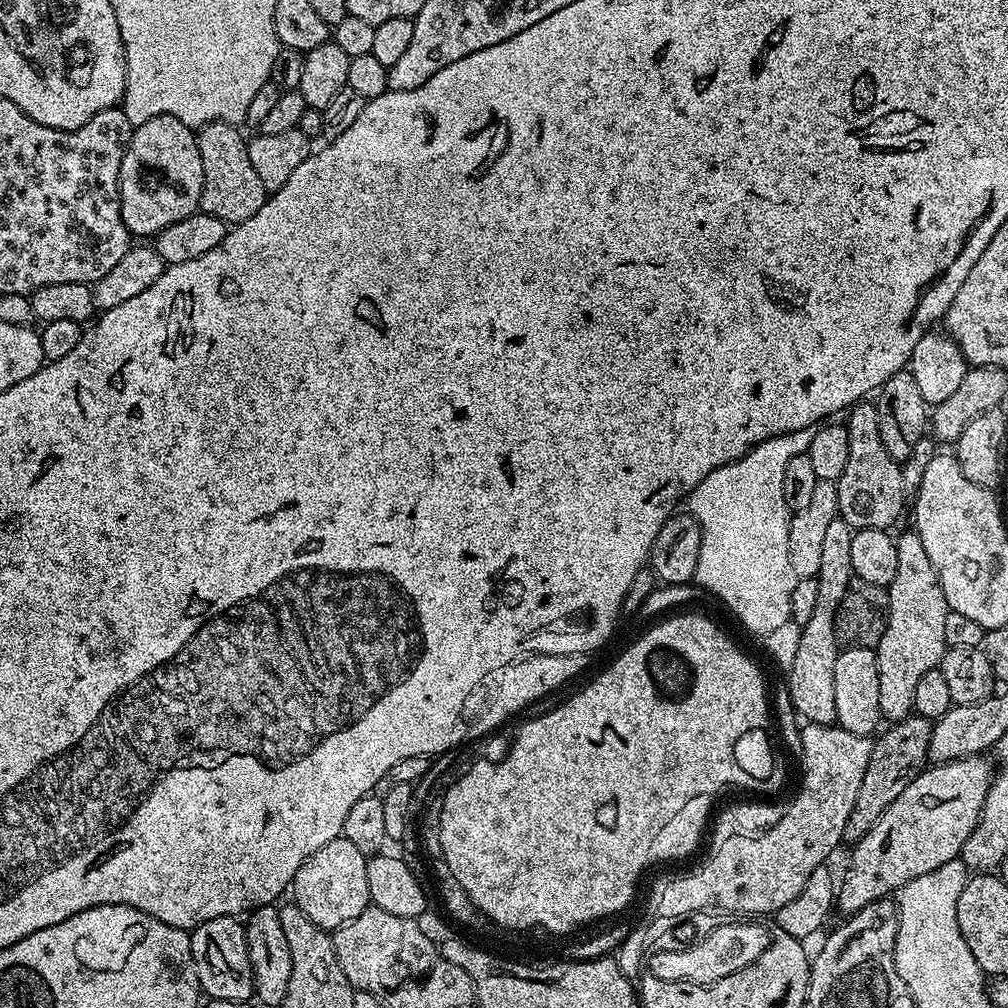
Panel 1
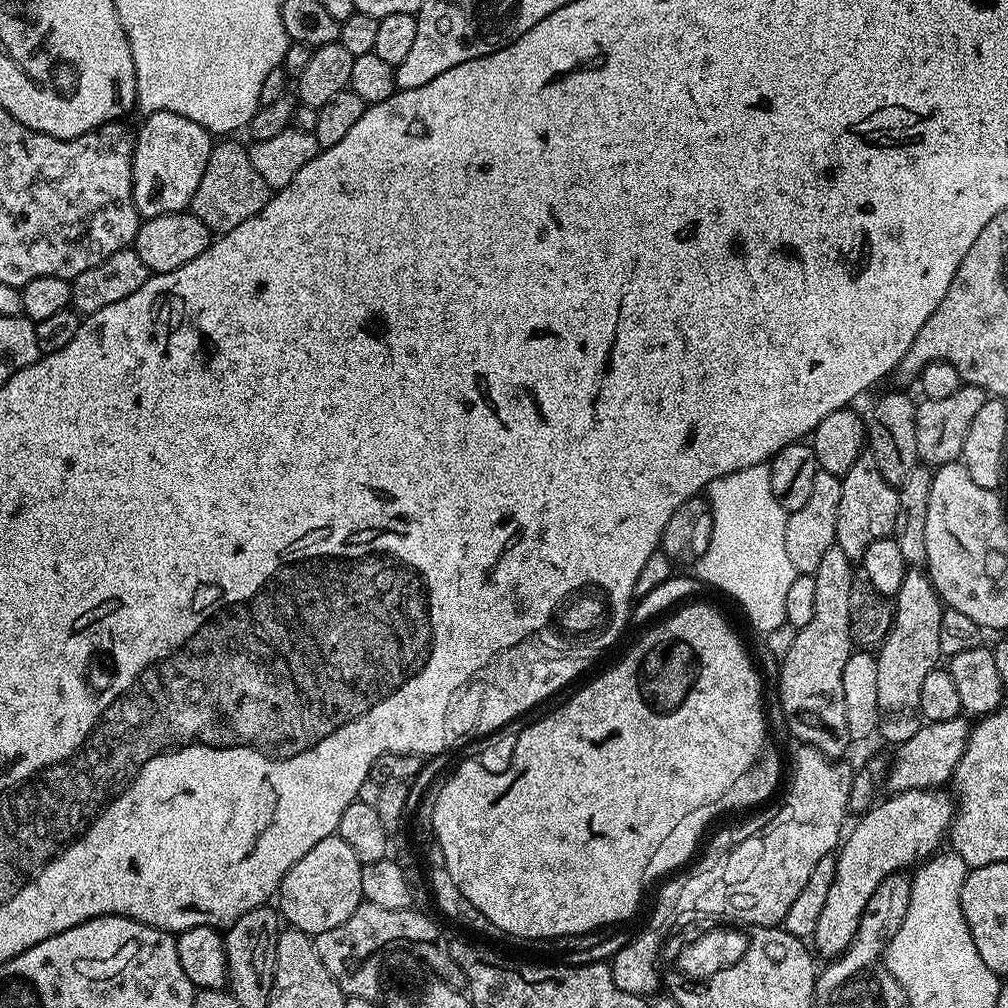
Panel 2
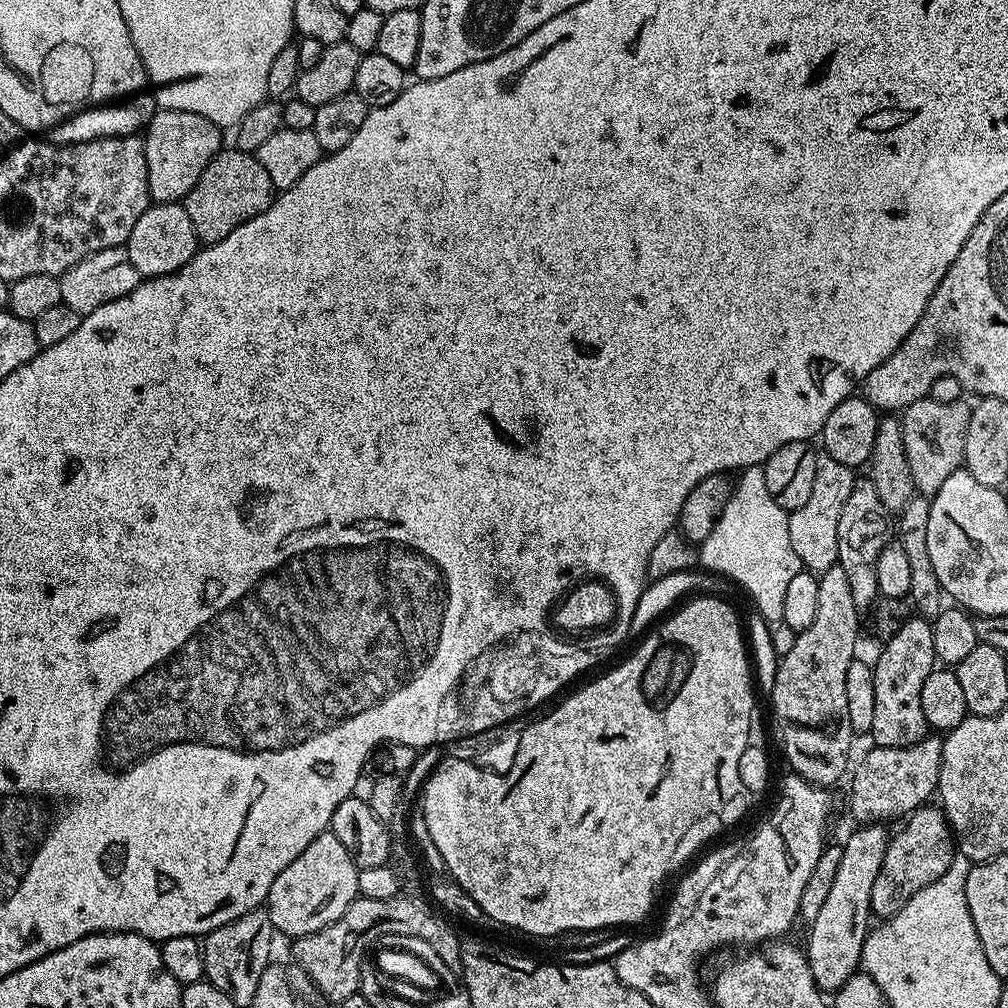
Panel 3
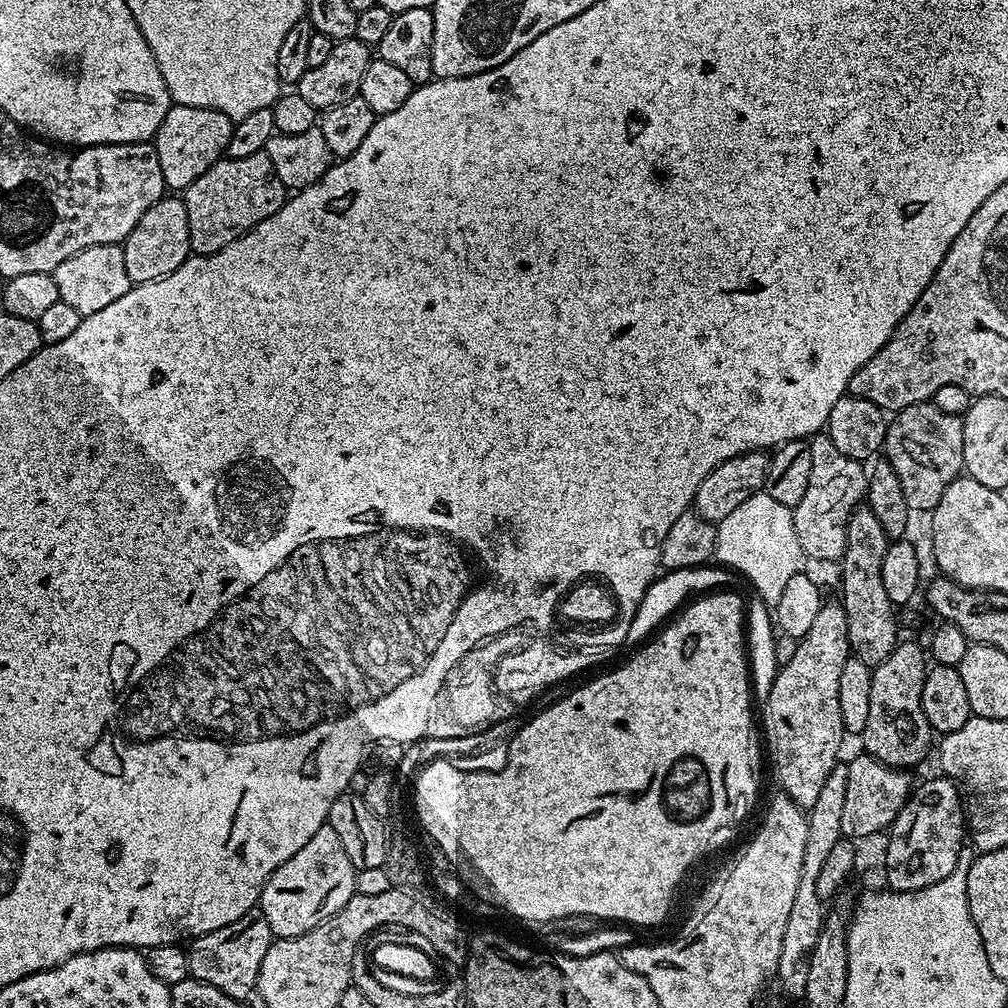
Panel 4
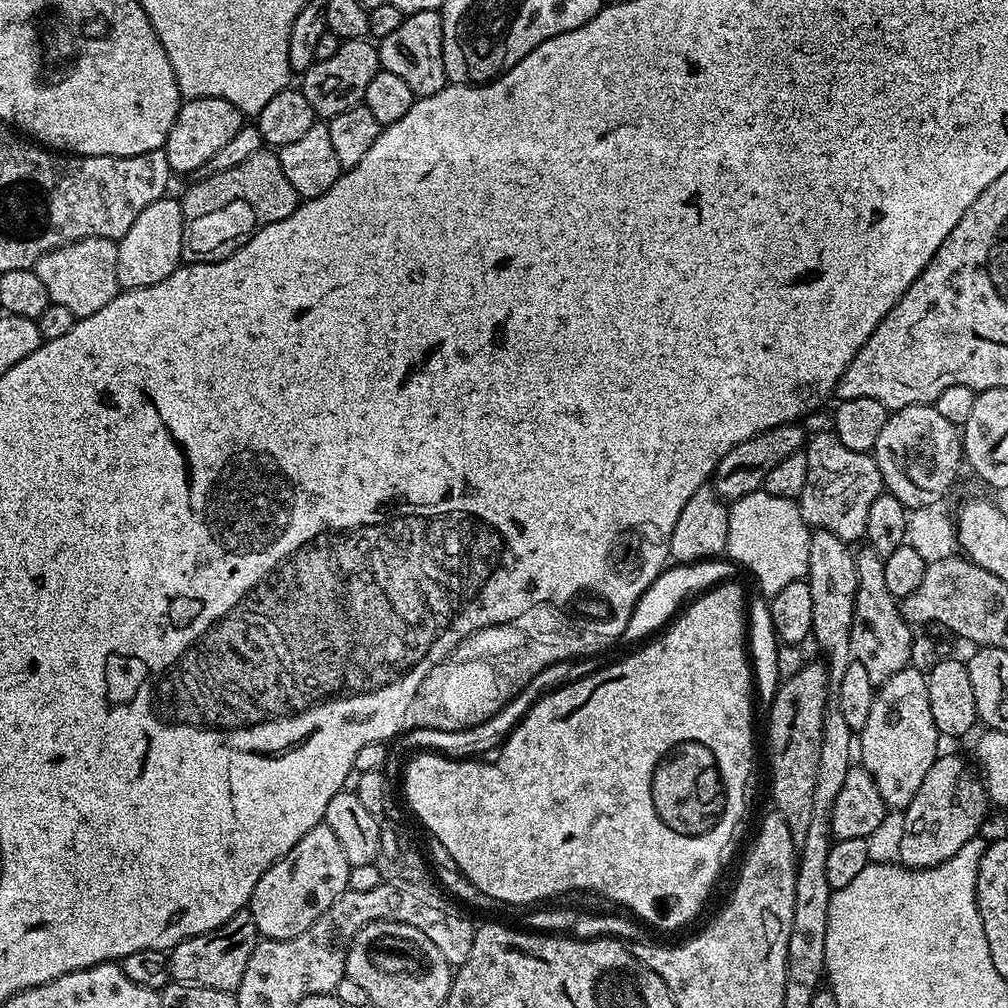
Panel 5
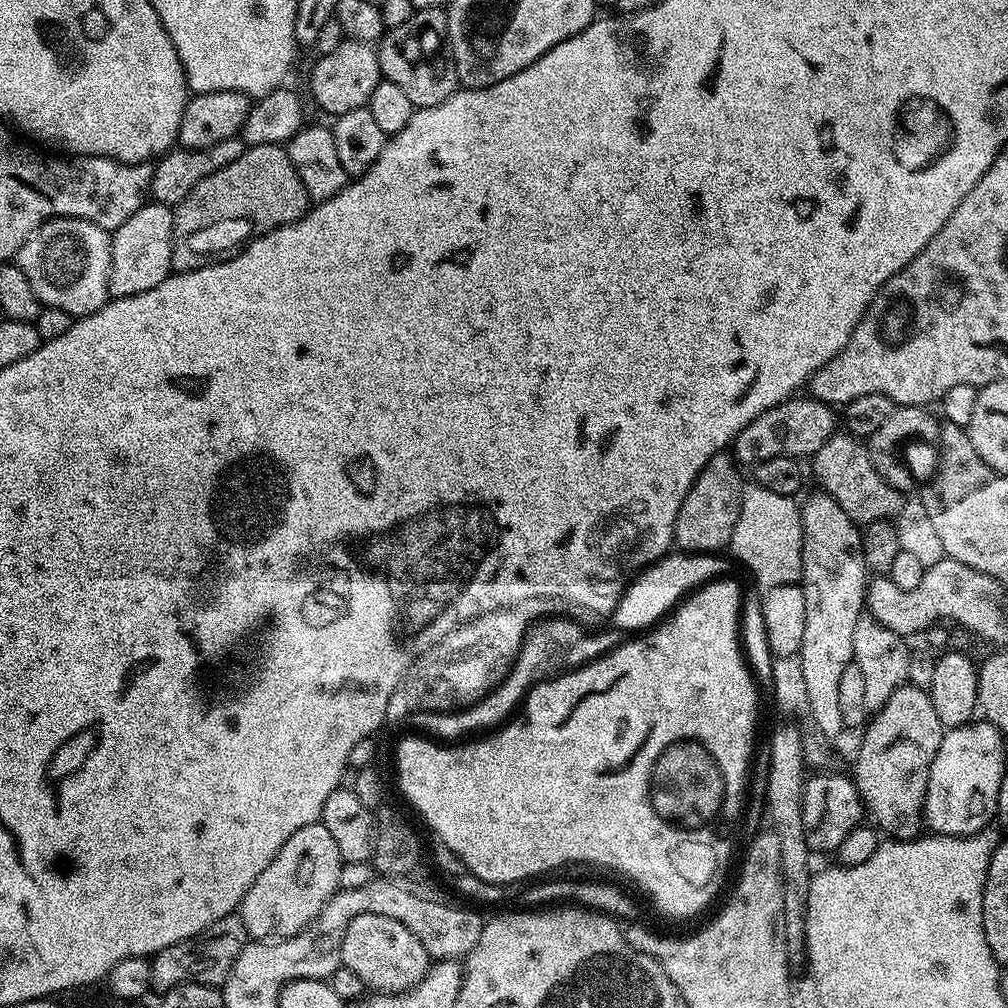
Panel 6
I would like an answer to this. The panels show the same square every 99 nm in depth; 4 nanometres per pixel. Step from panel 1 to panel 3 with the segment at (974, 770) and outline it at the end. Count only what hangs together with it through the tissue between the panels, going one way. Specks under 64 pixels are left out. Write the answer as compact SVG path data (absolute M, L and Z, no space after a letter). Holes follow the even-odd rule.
M883 823L866 824L857 827L857 832L843 841L842 863L838 865L834 882L818 918L807 925L806 955L810 962L810 974L814 974L814 982L825 994L839 992L840 987L851 976L857 975L861 967L864 939L870 931L870 890L874 890L874 878L878 878L878 870L882 870L882 858L890 839L890 832L884 828L887 827Z

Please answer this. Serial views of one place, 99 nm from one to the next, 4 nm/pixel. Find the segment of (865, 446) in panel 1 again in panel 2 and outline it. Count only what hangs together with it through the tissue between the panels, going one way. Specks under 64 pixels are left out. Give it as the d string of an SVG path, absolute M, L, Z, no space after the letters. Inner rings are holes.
M870 454L861 455L860 460L850 466L840 485L842 502L838 502L835 547L840 548L848 560L860 562L863 561L866 546L870 546L870 542L878 542L878 538L891 536L894 518L898 518L898 488L882 478L882 470L878 470Z

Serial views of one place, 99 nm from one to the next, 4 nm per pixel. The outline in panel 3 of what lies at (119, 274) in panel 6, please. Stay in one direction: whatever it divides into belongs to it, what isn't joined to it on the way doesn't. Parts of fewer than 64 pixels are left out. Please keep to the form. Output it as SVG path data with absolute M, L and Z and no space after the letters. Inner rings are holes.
M149 203L142 218L134 222L134 230L130 230L126 247L130 262L134 262L134 270L138 270L141 278L165 276L186 266L186 262L190 262L190 258L198 251L194 222L190 222L190 214L186 214L183 203Z

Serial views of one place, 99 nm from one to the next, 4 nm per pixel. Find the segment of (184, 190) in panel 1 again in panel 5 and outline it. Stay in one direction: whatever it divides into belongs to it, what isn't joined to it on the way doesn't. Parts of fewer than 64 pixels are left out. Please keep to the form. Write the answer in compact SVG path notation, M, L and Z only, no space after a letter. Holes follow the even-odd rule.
M191 98L185 99L181 103L178 114L174 118L174 126L170 126L168 137L164 143L163 151L166 154L166 162L170 162L173 173L179 172L197 172L203 169L205 162L214 158L234 134L243 128L246 123L246 117L226 98Z

